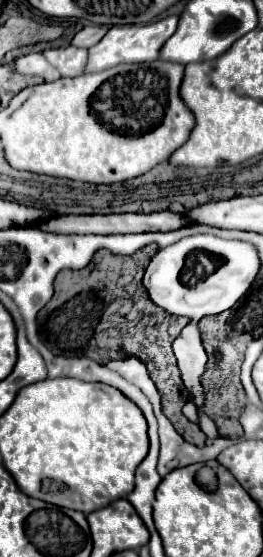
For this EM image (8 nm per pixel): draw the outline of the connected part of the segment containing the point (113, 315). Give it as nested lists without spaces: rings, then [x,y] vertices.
[[[153,243],[145,245],[133,255],[115,255],[107,249],[101,249],[93,255],[91,263],[85,269],[61,271],[53,283],[55,285],[53,299],[39,311],[37,317],[39,333],[45,345],[55,355],[59,355],[61,351],[65,357],[81,355],[97,361],[97,345],[99,345],[103,347],[103,351],[107,351],[107,357],[111,359],[123,359],[127,355],[141,359],[161,393],[163,411],[173,423],[173,427],[177,427],[177,433],[189,443],[203,447],[207,437],[195,423],[191,423],[181,413],[181,407],[191,400],[191,395],[183,387],[177,369],[177,359],[171,347],[173,341],[179,337],[181,329],[189,323],[189,319],[169,315],[167,311],[151,303],[141,283],[143,271],[147,269],[157,249],[159,247]]]

